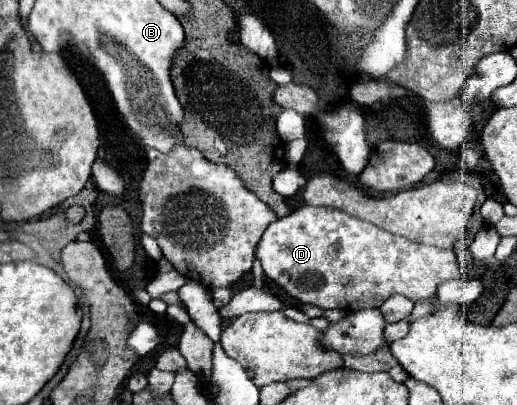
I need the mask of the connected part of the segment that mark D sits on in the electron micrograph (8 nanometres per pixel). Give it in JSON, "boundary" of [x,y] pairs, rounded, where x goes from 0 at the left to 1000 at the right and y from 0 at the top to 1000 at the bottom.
{"boundary":[[[584,506],[565,531],[530,546],[507,580],[495,610],[495,640],[507,649],[511,679],[538,699],[561,733],[611,753],[619,763],[689,768],[735,758],[758,728],[781,728],[793,743],[839,743],[843,709],[867,689],[890,689],[894,669],[878,620],[859,620],[820,600],[766,585],[723,551],[681,536],[658,516]]]}

